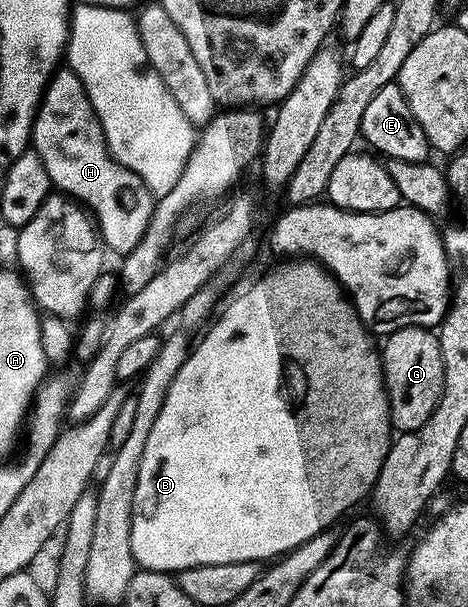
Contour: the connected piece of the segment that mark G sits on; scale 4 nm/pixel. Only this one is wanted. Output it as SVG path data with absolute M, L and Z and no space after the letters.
M399 328L396 332L387 333L385 344L382 344L380 352L380 367L384 369L384 389L388 392L388 413L392 419L393 429L397 433L413 432L418 430L418 426L422 426L430 418L430 414L434 414L434 410L440 401L440 395L444 389L444 363L442 362L442 350L440 349L440 338L435 331L426 328Z

